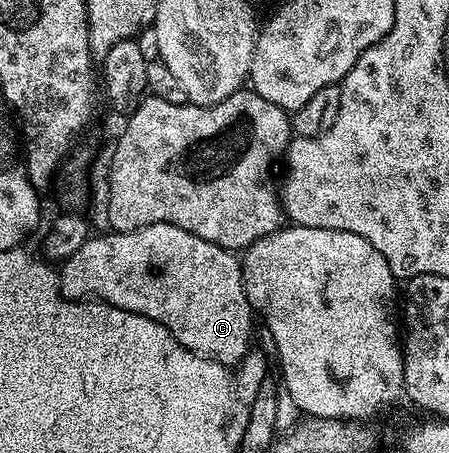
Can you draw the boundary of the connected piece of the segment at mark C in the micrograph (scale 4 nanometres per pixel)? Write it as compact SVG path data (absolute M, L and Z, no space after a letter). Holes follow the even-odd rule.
M153 223L149 227L141 227L132 233L107 231L104 237L88 236L87 242L62 262L58 274L60 291L63 292L64 297L72 301L94 299L130 313L145 315L149 319L153 319L155 315L155 321L163 319L165 315L163 321L167 323L167 329L173 335L173 339L177 339L181 347L201 357L214 357L225 366L235 367L252 348L253 310L245 295L240 258L232 250L222 249L219 245L209 243L176 225ZM151 279L165 279L167 285L175 289L169 289L165 293L161 291L161 295L157 295L157 301L153 301L153 295L145 291L147 289L145 285L149 285Z

